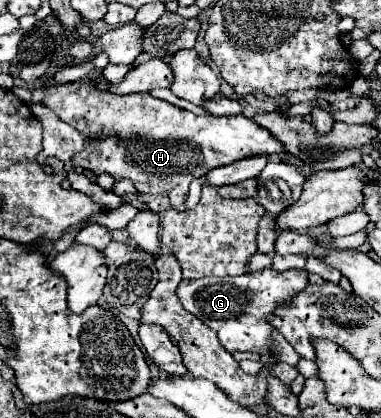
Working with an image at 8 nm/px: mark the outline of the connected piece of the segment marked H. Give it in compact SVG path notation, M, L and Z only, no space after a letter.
M90 80L50 88L44 104L60 120L92 140L92 144L72 156L74 164L92 172L92 176L110 174L116 182L132 180L136 190L144 194L168 194L174 210L186 208L190 182L210 170L256 154L276 156L284 150L264 128L242 114L196 116L150 94L116 96L98 90Z

